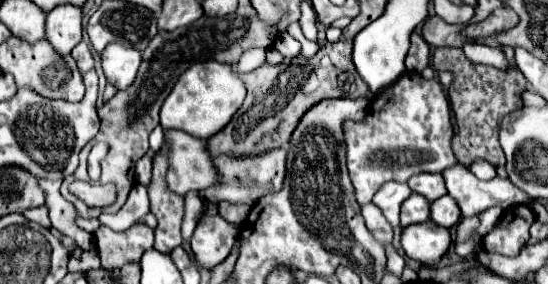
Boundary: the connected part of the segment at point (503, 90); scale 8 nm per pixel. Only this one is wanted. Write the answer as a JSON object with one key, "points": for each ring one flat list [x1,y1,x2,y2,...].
{"points":[[455,47,435,49,431,63,433,69,437,71,453,73,453,83,449,87,449,101,459,127,459,133,453,137,453,153,457,161,465,167,469,167,477,159,489,161,495,167,505,165,505,155,499,145,499,129,501,129,501,119,505,115,523,107,521,93,525,91,527,85,523,73,515,67,511,67,509,71,501,71,491,65,473,63,465,57,461,49]]}

